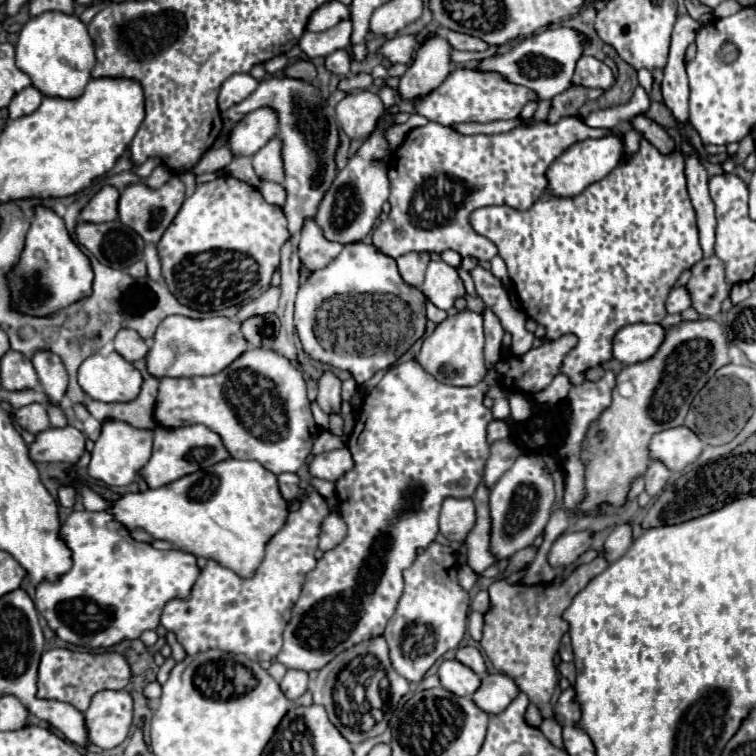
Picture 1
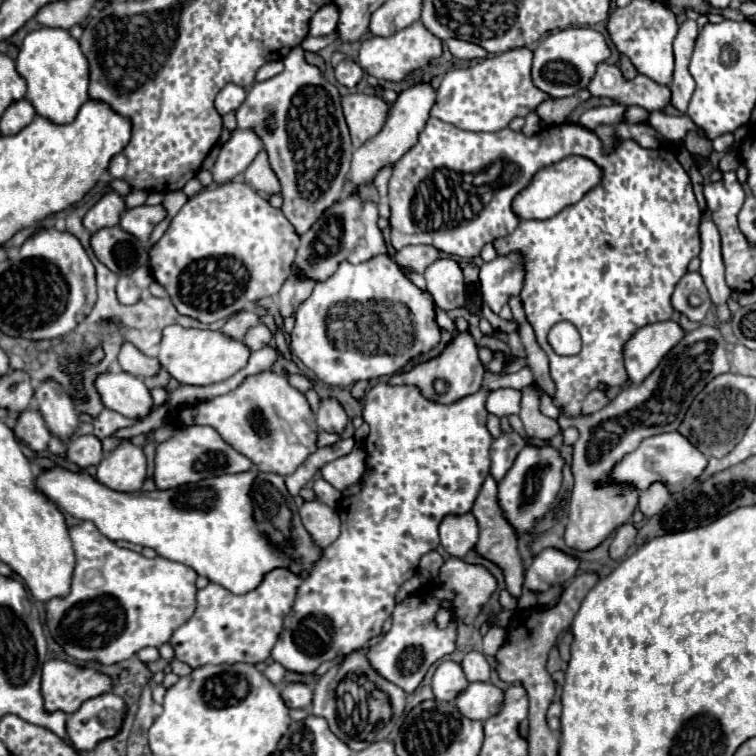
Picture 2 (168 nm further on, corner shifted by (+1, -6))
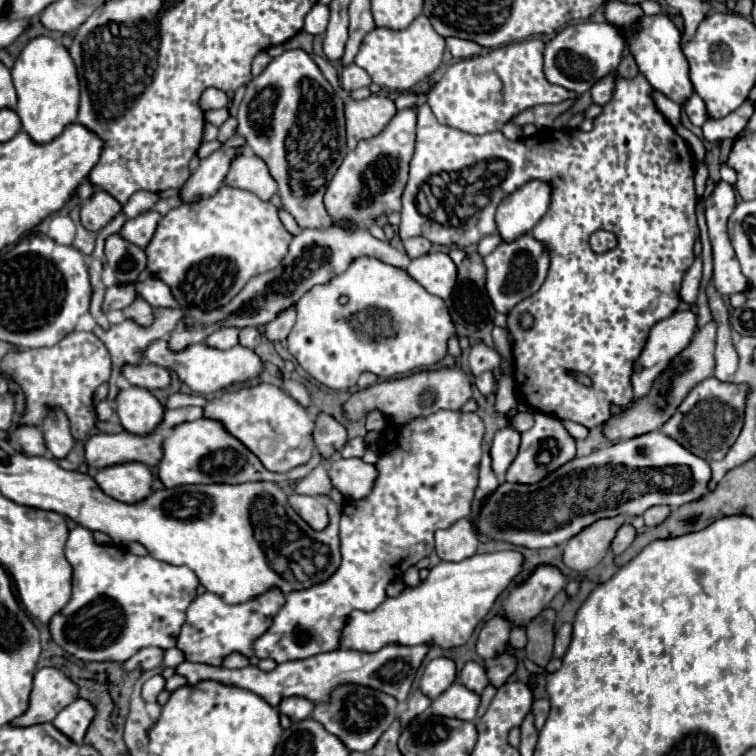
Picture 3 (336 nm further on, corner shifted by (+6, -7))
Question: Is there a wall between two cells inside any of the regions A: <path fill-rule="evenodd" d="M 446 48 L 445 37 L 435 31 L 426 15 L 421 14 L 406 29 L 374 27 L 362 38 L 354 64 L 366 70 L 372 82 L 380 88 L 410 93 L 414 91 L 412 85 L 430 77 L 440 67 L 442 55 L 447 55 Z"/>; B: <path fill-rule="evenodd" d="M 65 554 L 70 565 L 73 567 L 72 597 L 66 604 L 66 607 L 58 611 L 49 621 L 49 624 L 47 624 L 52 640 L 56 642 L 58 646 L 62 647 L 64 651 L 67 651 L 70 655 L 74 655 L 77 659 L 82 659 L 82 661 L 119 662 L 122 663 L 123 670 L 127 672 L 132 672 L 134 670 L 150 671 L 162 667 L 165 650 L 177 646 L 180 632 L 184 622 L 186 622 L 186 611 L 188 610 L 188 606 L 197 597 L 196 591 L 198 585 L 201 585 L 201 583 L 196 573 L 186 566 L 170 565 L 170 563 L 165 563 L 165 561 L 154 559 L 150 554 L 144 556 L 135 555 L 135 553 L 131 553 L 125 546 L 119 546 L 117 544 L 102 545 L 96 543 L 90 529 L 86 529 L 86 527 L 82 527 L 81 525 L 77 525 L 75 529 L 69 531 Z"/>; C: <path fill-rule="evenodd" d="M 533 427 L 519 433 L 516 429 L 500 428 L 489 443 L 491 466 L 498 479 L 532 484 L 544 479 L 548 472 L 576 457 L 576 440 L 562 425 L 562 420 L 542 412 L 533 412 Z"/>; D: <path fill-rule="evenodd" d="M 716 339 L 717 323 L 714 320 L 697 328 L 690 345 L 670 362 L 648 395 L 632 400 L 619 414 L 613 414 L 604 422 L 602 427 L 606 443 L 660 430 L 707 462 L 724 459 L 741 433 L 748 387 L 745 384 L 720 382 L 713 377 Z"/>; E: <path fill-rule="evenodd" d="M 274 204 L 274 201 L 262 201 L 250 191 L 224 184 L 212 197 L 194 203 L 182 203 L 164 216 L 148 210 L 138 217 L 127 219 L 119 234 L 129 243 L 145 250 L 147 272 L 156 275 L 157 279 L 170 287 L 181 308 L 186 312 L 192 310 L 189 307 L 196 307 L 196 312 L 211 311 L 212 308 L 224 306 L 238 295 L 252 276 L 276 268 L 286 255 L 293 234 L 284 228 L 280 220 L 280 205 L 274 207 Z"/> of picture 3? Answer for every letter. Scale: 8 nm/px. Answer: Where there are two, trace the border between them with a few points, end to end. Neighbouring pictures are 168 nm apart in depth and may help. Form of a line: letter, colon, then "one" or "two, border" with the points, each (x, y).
A: one
B: two, border (164, 650), (159, 646), (145, 646), (122, 663)
C: two, border (521, 434), (517, 455), (506, 469), (505, 479)
D: two, border (712, 376), (708, 376), (698, 382), (685, 395), (674, 412), (659, 429)
E: two, border (161, 216), (153, 233), (145, 249)

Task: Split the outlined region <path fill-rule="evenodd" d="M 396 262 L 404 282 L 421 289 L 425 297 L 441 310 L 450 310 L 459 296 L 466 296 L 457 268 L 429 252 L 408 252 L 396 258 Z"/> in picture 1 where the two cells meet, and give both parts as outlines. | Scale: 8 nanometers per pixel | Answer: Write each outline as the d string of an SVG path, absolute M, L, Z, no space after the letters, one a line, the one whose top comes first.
M408 252L408 254L396 258L398 271L404 282L421 289L432 257L433 254L429 252Z
M432 257L429 262L421 292L436 307L445 311L454 306L459 296L465 297L467 293L457 268L439 257Z

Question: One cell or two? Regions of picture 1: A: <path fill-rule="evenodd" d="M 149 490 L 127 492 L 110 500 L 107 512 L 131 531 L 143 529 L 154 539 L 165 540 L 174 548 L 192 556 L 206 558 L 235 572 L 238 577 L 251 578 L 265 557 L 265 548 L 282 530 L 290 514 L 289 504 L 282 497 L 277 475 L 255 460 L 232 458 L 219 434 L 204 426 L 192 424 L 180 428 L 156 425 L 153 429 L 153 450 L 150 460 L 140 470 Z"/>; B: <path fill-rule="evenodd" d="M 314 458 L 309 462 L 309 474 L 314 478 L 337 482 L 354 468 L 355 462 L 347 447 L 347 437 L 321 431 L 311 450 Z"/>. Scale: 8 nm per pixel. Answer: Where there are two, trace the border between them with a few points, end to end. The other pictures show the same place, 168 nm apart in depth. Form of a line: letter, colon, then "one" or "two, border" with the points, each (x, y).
A: two, border (230, 457), (222, 459), (206, 468), (183, 475), (159, 487), (149, 489)
B: two, border (346, 447), (323, 451), (313, 456)

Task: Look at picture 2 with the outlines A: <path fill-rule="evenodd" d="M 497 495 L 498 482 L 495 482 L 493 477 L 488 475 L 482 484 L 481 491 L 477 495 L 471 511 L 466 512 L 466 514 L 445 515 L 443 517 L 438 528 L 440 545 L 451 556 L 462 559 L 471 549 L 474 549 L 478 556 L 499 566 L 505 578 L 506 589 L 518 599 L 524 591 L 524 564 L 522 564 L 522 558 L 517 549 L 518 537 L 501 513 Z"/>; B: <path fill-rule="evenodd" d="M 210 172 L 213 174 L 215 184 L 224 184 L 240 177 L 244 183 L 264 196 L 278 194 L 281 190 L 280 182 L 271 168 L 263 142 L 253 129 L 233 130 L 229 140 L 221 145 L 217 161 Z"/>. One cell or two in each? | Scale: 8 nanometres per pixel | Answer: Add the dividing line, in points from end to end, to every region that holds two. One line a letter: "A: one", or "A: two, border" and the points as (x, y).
A: two, border (470, 511), (477, 522), (478, 535), (473, 546), (474, 548)
B: two, border (264, 149), (248, 164), (240, 177)

